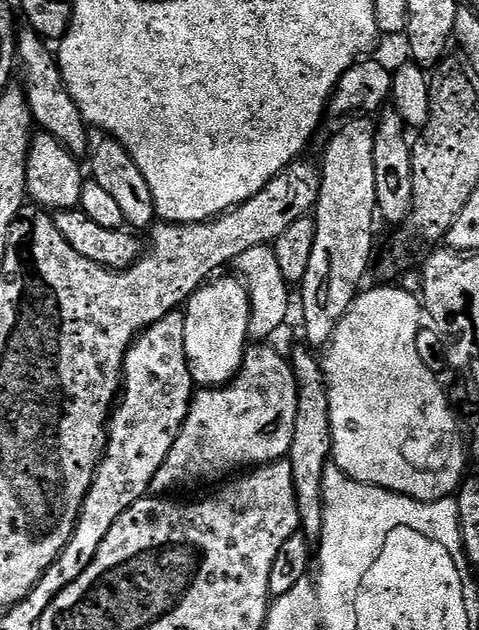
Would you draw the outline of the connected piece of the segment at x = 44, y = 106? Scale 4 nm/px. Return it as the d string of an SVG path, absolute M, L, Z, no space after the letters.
M24 30L18 36L18 72L24 75L22 87L28 96L28 105L32 111L33 121L43 131L50 133L62 146L66 146L77 158L84 158L90 152L88 140L89 125L85 124L78 106L70 98L64 85L64 75L60 72L57 57L47 43L40 39L37 32Z

